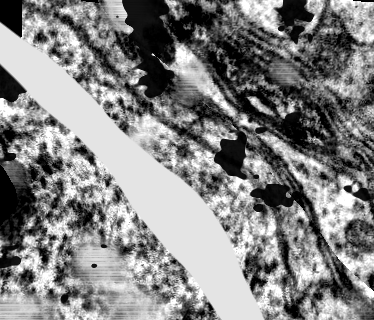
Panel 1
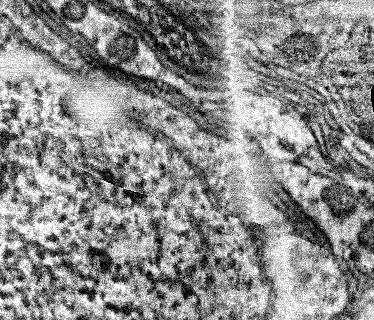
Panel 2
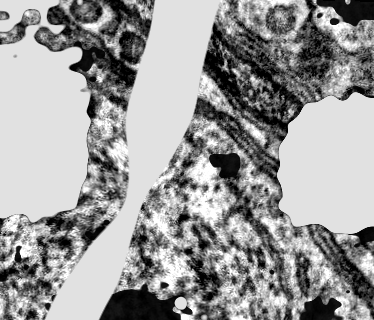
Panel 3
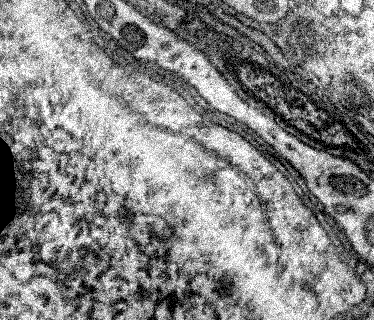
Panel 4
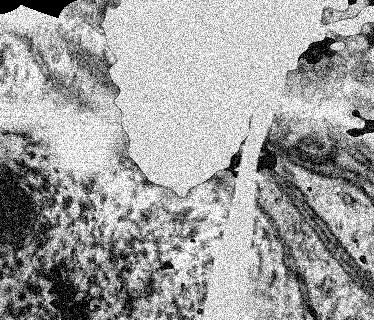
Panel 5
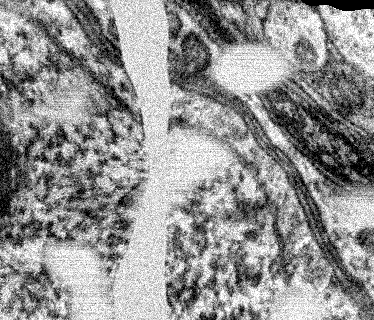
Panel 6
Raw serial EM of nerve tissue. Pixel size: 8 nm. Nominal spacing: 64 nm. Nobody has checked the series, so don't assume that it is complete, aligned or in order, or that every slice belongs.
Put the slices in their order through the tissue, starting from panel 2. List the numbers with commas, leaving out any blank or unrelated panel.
2, 3, 5, 1, 6, 4

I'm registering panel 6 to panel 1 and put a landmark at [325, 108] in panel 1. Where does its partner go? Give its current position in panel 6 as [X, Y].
[350, 134]

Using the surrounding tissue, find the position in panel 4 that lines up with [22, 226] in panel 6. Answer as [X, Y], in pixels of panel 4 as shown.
[41, 227]

